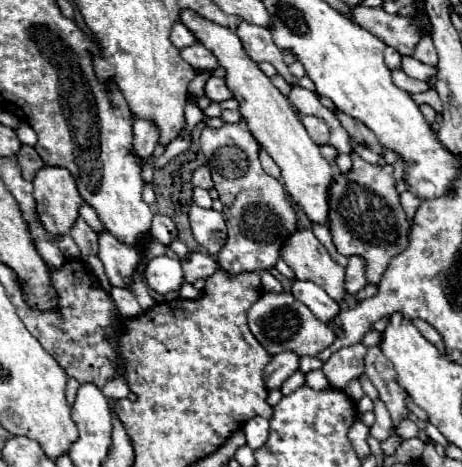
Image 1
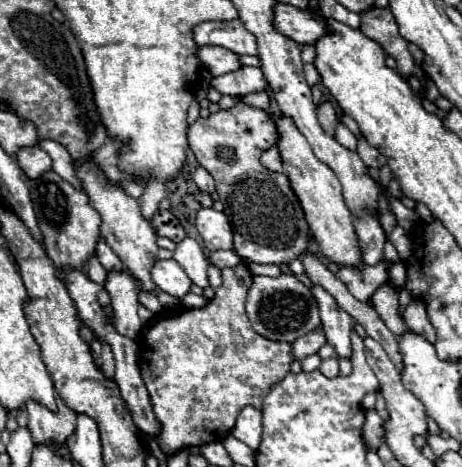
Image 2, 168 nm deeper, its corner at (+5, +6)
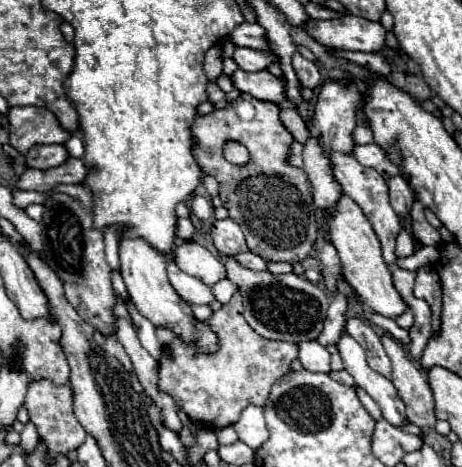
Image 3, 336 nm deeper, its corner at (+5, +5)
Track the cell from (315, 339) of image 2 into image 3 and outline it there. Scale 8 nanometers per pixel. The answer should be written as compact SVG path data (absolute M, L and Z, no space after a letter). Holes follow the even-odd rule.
M338 293L334 297L330 297L330 307L326 313L326 321L324 321L324 331L318 337L318 343L322 343L324 347L330 343L338 343L338 339L344 335L346 331L346 309L348 309L348 295L346 293Z

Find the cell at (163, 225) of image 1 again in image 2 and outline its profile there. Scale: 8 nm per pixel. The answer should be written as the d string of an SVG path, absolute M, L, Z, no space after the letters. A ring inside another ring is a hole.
M158 210L152 216L152 228L154 228L156 236L170 238L172 242L180 242L186 236L184 228L180 226L180 222L176 220L176 216L170 210Z

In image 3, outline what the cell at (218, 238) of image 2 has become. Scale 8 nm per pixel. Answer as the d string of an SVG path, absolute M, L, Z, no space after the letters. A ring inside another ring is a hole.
M232 219L216 221L212 225L212 239L214 239L216 249L228 257L248 251L248 245L244 241L244 233Z

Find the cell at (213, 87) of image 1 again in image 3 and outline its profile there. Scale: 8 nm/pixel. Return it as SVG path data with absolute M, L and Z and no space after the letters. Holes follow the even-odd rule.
M238 69L232 75L232 83L242 93L250 93L252 97L262 99L262 101L282 103L286 99L286 85L284 85L284 81L274 77L270 71L248 73L248 71Z

